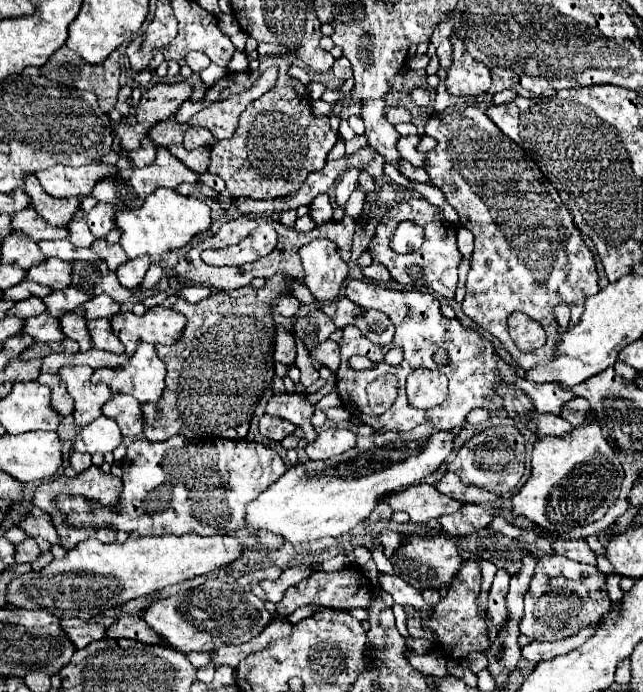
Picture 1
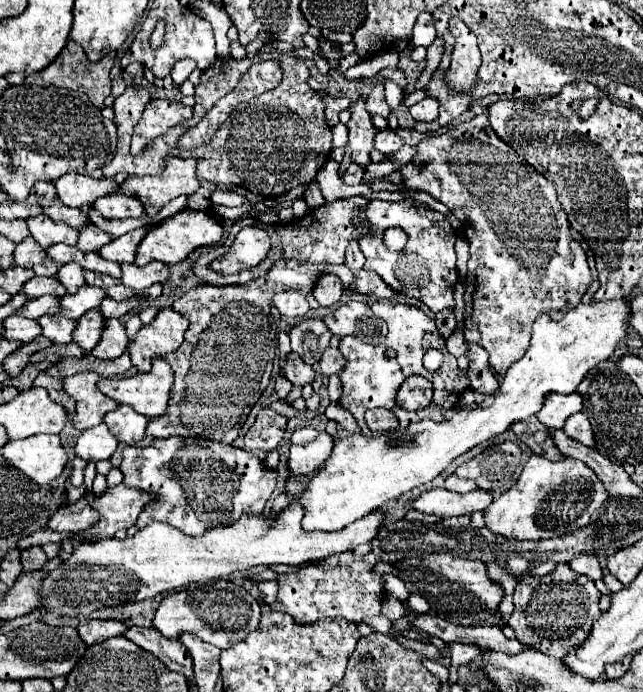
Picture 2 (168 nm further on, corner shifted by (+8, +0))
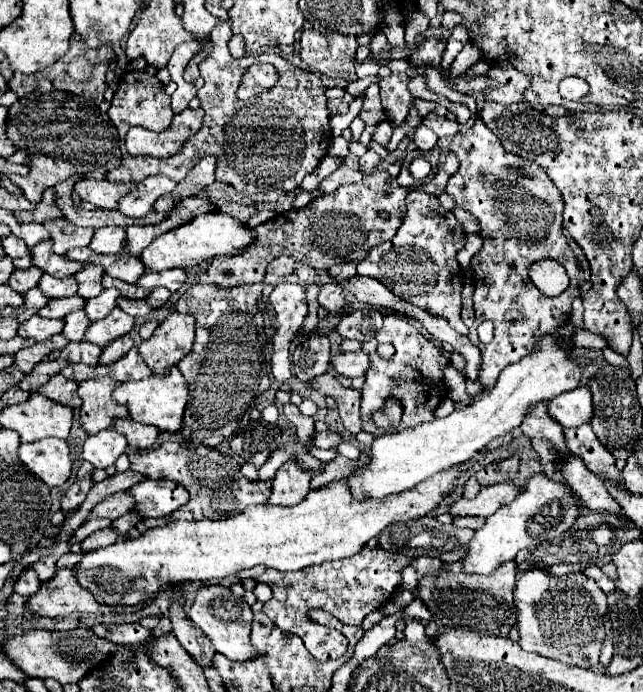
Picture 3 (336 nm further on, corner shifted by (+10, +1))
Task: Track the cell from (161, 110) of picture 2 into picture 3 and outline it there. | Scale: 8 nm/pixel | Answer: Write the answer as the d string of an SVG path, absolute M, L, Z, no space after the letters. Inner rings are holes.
M203 108L177 114L165 132L149 132L145 128L131 128L127 132L127 152L131 156L155 156L155 158L169 158L175 156L183 144L201 128L205 112Z

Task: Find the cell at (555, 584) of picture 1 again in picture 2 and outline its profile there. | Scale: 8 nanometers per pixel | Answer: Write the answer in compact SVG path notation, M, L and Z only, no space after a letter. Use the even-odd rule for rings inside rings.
M557 563L551 573L543 577L525 577L517 583L512 597L515 611L511 613L508 626L521 643L533 645L545 655L559 659L587 639L593 619L601 613L599 597L601 593L589 577L571 571L567 563Z

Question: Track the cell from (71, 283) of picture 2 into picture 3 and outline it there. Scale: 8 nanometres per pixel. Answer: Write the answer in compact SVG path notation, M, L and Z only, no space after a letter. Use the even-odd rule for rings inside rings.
M87 264L79 274L75 274L77 282L79 282L79 290L77 294L83 298L91 298L91 296L99 296L99 292L103 290L101 278L103 278L105 270L101 266L95 264Z

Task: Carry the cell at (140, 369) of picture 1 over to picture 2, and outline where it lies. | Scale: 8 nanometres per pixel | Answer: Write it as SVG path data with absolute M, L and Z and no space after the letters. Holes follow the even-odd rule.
M155 359L149 373L137 373L123 379L101 379L97 385L99 391L113 401L131 405L145 417L159 417L165 413L171 383L171 367L163 359Z

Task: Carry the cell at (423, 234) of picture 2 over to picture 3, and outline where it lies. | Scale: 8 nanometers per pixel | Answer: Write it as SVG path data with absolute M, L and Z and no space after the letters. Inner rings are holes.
M411 190L407 194L407 216L403 218L403 226L393 240L375 246L369 256L357 264L357 274L377 278L395 296L449 320L451 328L459 334L467 334L469 330L461 320L463 272L457 262L457 250L463 248L465 236L455 214L445 210L435 196Z

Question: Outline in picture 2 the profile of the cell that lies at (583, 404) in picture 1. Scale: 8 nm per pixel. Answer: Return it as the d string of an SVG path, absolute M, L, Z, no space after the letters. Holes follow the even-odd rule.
M575 413L575 415L571 415L571 417L565 421L563 431L565 431L569 437L581 441L583 445L587 445L587 447L595 447L593 431L591 431L591 425L589 425L585 413Z

